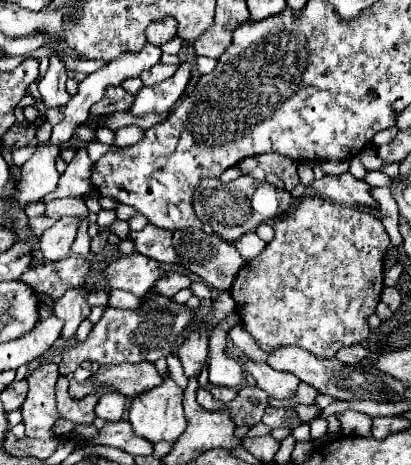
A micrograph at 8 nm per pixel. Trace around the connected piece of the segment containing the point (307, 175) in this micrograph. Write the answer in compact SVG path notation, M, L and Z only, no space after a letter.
M299 163L297 167L297 173L300 179L300 183L304 186L309 186L310 183L312 184L312 182L315 180L313 168L312 166L310 167L307 164L309 163Z

